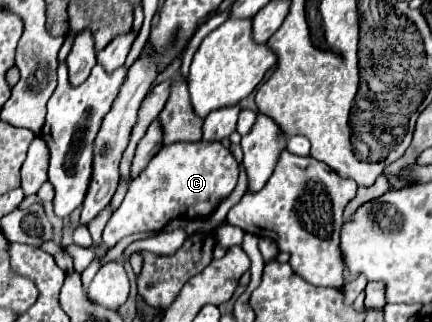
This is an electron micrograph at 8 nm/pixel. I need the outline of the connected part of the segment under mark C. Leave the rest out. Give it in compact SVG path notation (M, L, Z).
M221 142L174 143L164 146L148 166L128 184L120 208L110 216L102 240L106 248L116 246L124 236L156 232L172 218L206 218L234 190L239 165Z

